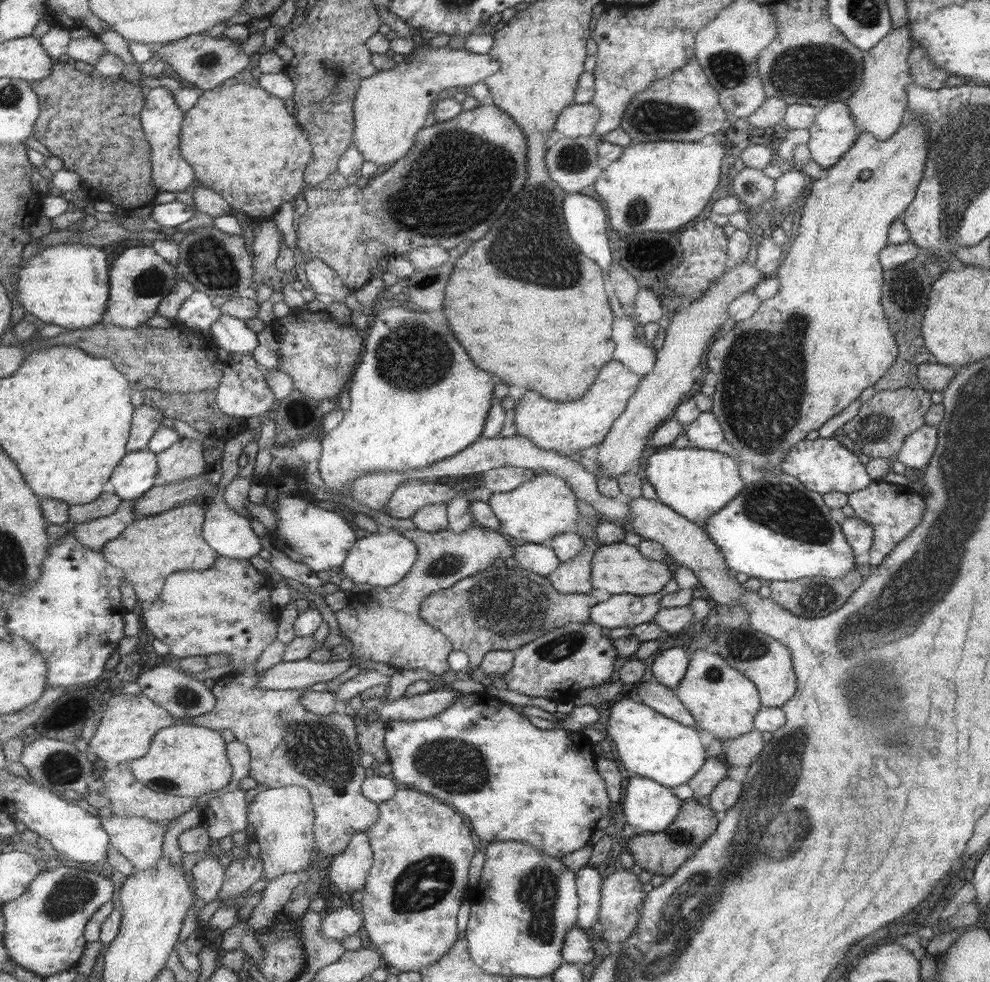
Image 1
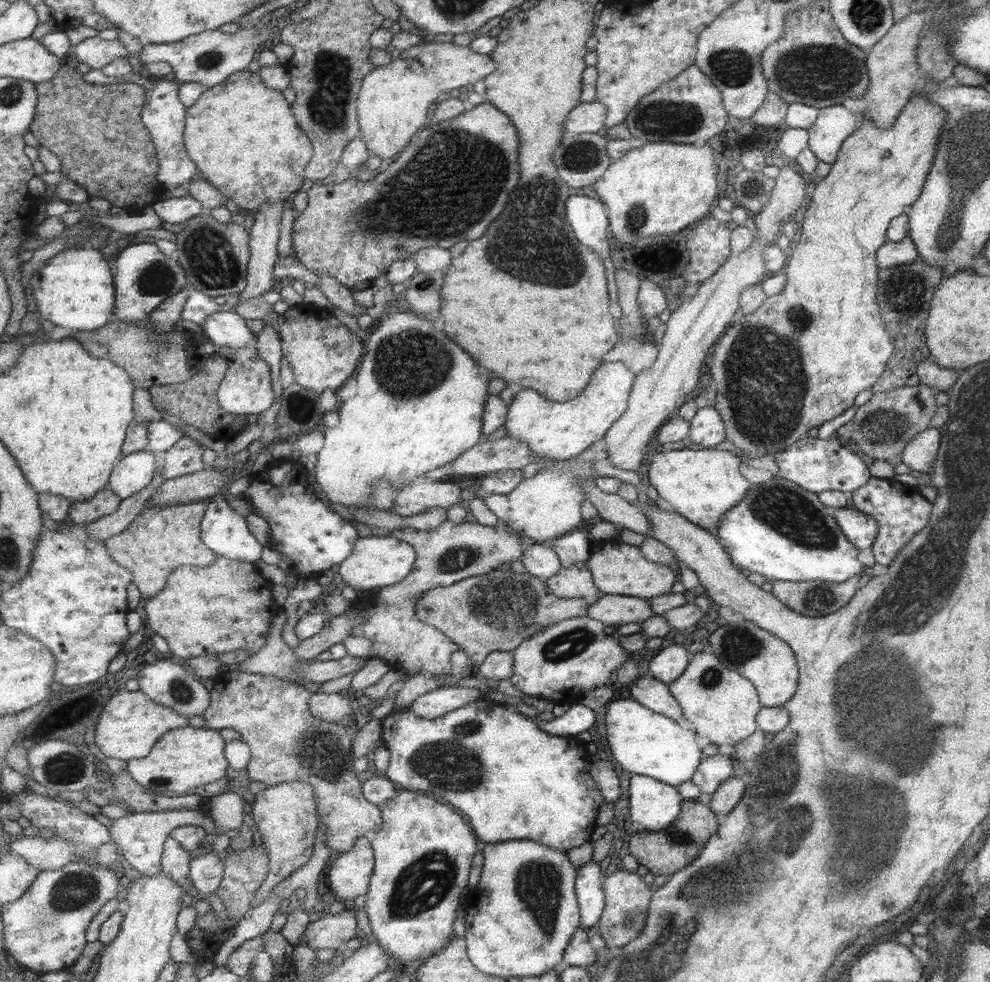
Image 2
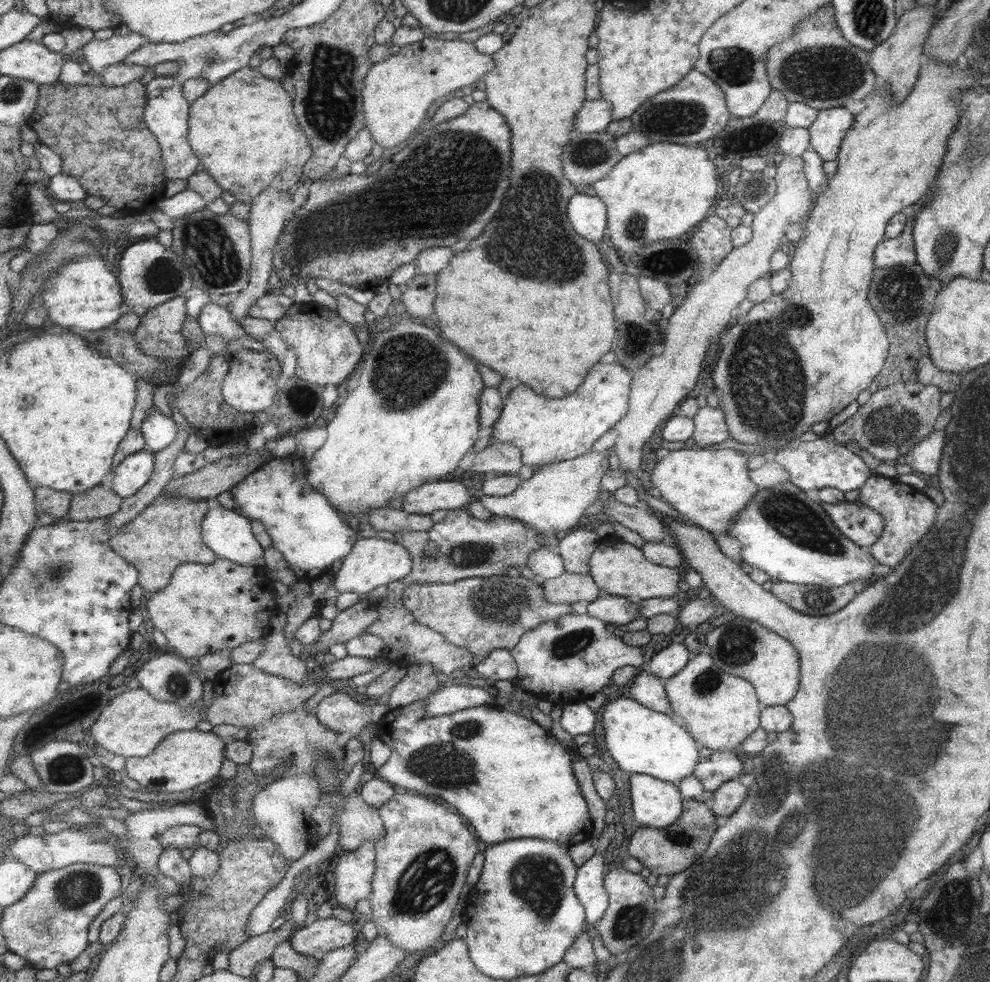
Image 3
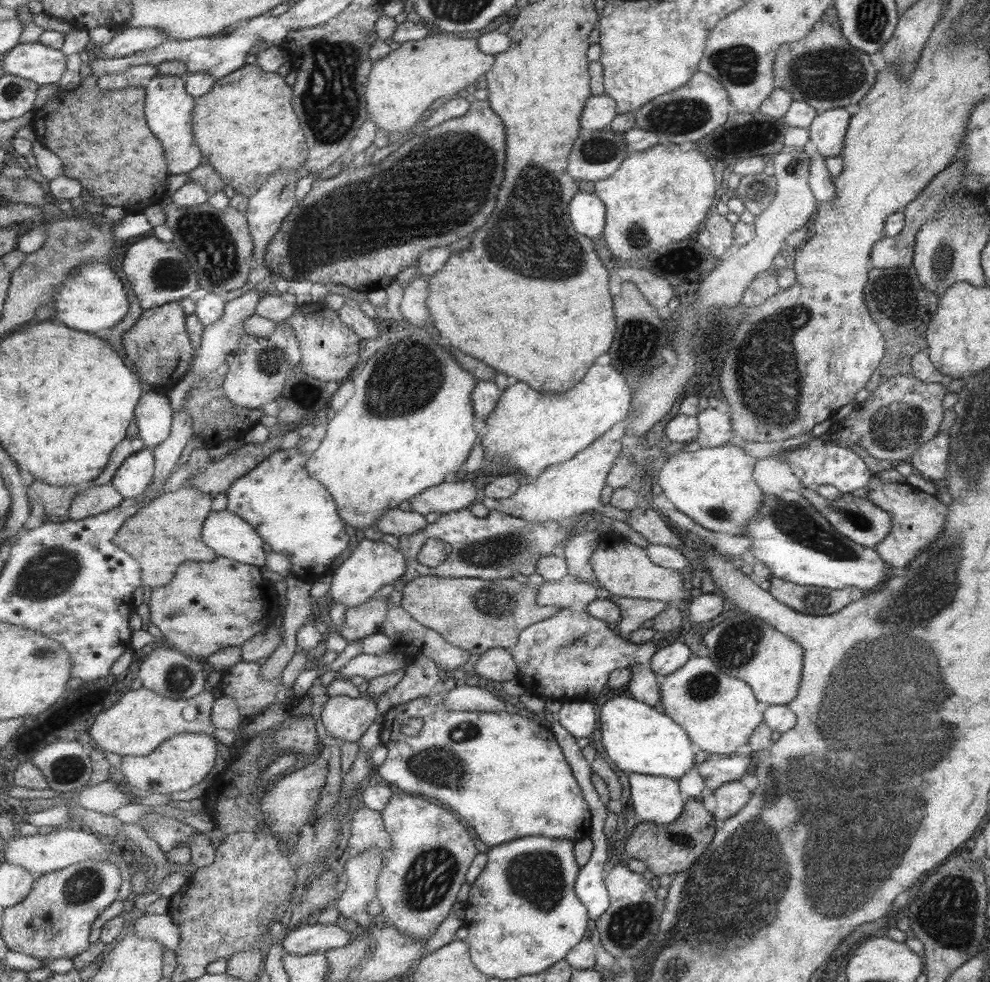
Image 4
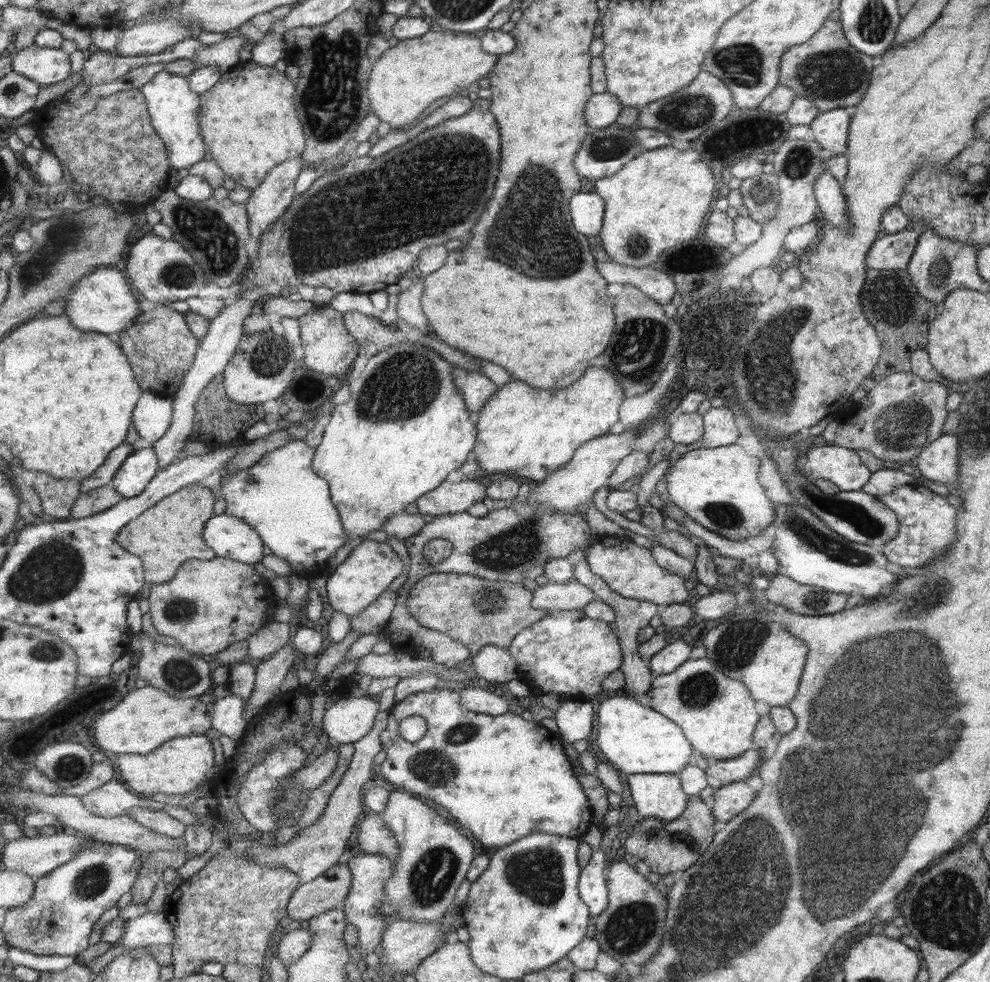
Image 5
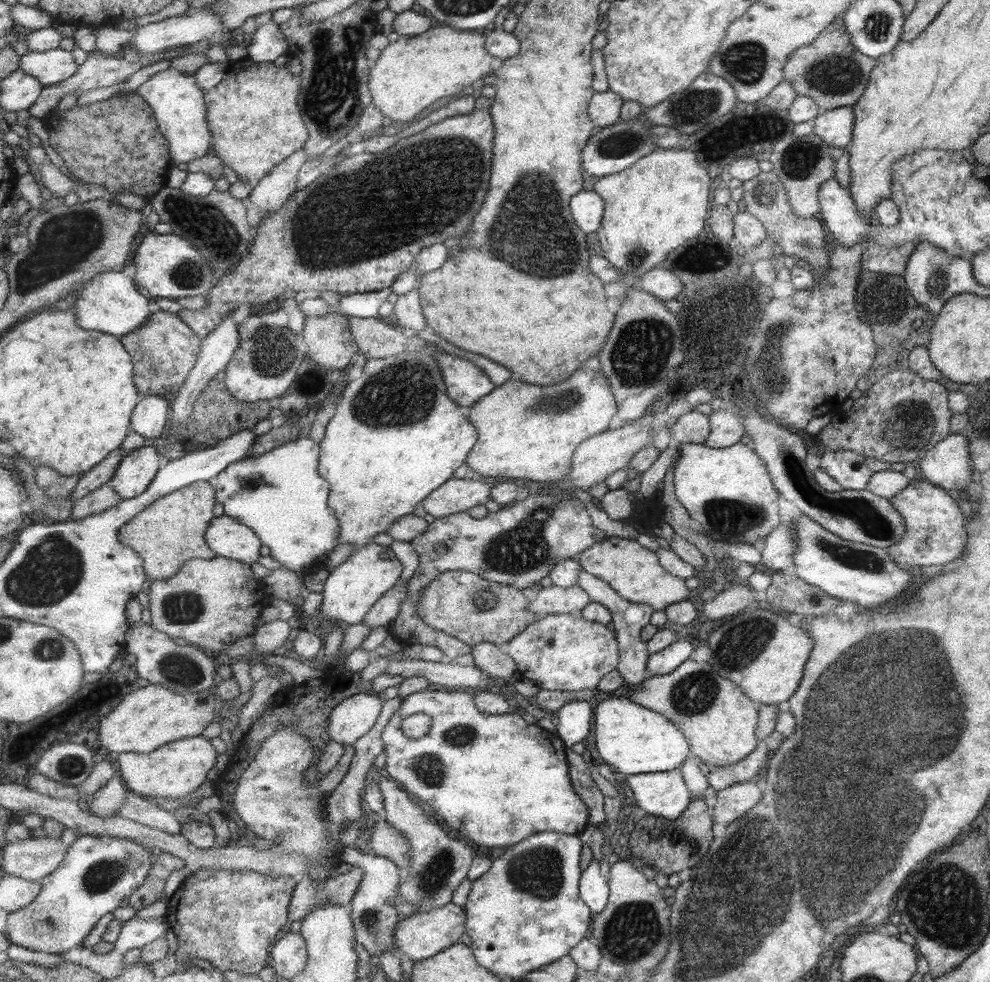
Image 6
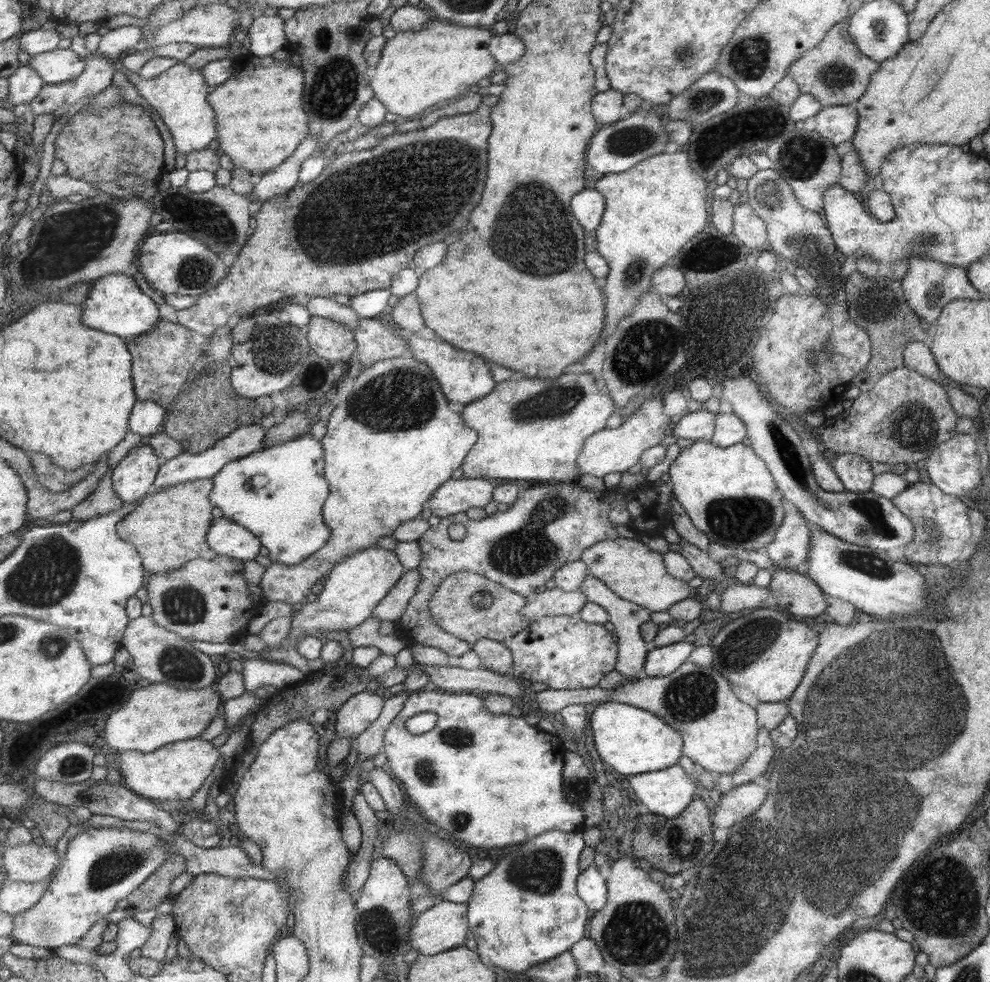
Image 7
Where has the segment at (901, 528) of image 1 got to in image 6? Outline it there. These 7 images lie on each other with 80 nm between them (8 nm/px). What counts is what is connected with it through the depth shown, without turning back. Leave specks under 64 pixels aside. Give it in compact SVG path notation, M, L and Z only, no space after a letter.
M918 477L889 501L906 523L906 532L902 540L897 545L885 549L895 564L906 566L908 569L920 566L944 566L963 552L968 536L964 529L965 518L957 505L957 500L949 497L943 489Z

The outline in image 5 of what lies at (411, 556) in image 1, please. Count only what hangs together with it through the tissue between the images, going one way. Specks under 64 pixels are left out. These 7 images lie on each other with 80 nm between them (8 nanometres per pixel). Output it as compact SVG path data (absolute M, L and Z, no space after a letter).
M363 540L346 561L340 564L328 577L326 594L328 604L347 616L353 617L374 604L387 588L406 571L405 562L393 551L388 542Z

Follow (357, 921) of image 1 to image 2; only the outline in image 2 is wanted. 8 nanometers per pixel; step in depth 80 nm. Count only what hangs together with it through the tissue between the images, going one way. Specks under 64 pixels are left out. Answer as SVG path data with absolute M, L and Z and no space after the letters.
M351 912L339 915L327 915L319 921L309 924L307 932L300 938L300 944L307 944L313 950L322 948L344 949L345 944L357 936L357 918Z

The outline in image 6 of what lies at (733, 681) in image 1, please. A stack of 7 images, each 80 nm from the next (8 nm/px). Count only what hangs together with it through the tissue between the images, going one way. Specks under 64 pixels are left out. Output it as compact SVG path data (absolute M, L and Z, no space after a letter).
M688 658L673 673L645 678L640 685L625 686L617 694L647 710L657 711L674 723L690 743L693 758L707 767L737 764L755 750L758 710L751 706L737 683L711 670L709 664Z

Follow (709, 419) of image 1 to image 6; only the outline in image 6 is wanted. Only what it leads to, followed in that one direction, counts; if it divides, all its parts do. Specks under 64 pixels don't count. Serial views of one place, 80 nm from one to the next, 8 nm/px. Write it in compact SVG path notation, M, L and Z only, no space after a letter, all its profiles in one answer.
M722 410L711 412L710 433L703 446L724 448L744 441L744 426L739 422L737 414Z

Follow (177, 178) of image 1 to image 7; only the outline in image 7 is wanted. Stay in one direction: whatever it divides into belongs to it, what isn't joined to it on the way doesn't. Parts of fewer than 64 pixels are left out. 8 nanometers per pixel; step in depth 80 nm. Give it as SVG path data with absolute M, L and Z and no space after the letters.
M179 62L152 80L141 78L140 74L128 72L128 80L147 101L150 110L155 110L167 126L175 142L177 153L187 156L190 152L207 148L218 138L218 114L210 103L210 91L203 69Z

